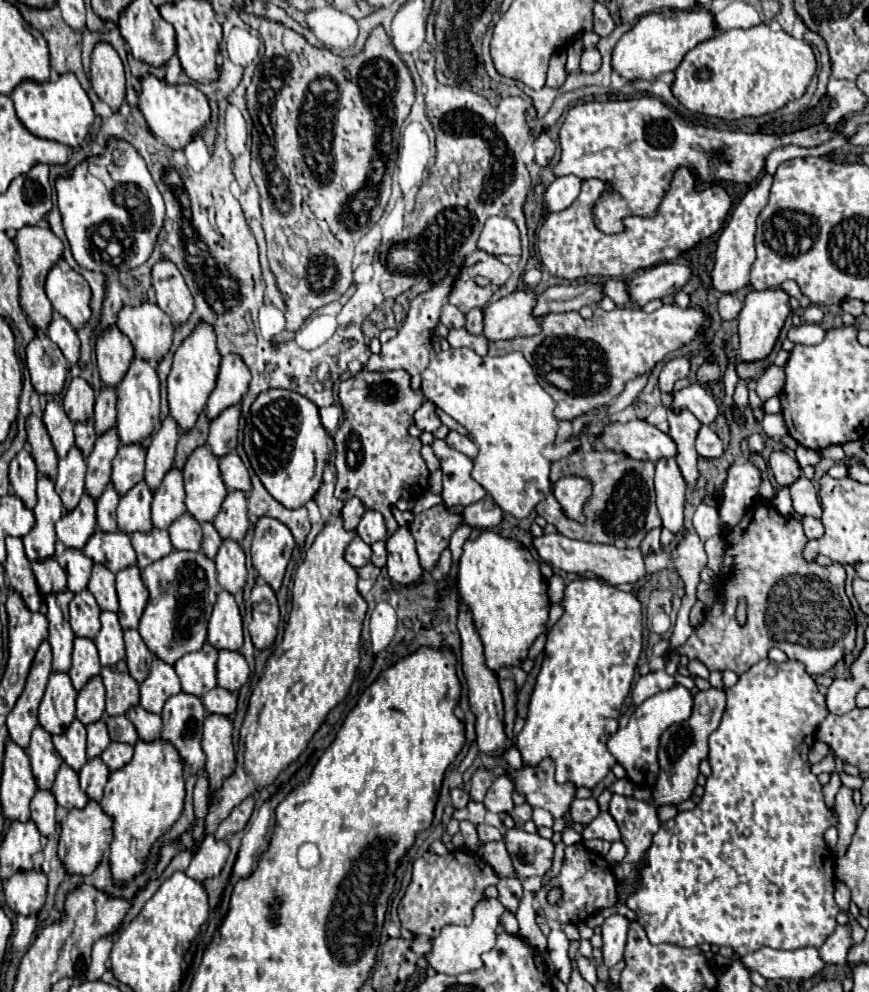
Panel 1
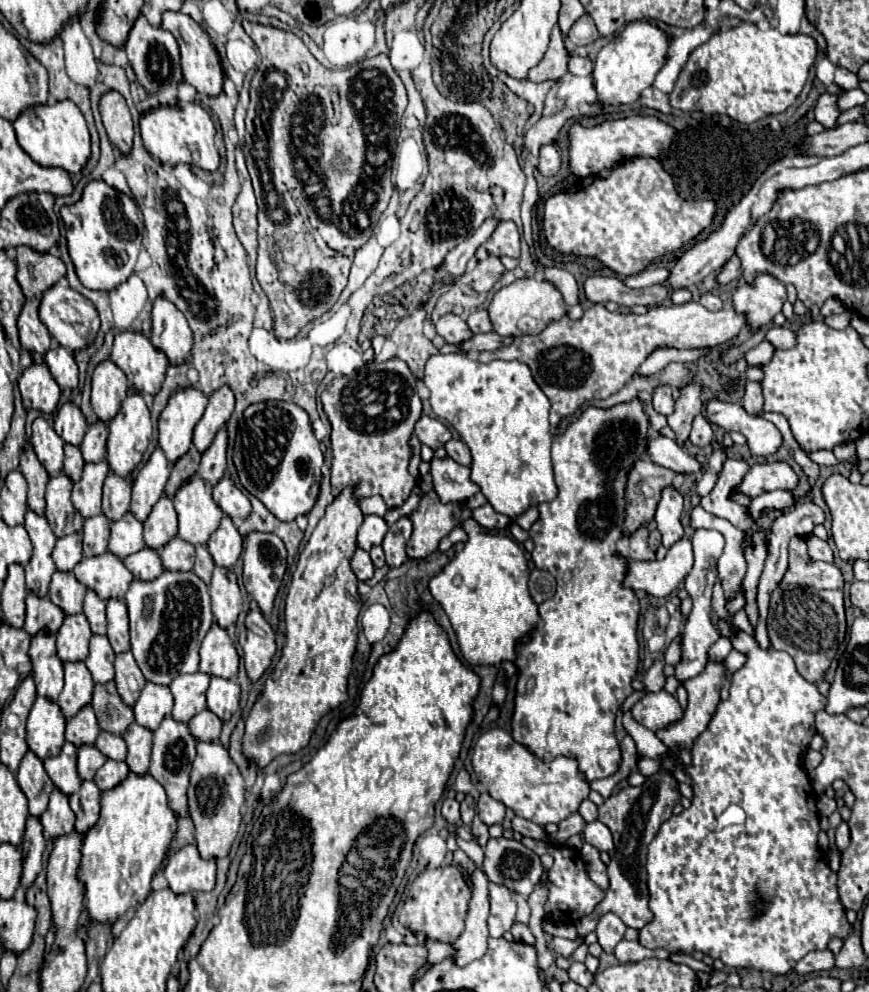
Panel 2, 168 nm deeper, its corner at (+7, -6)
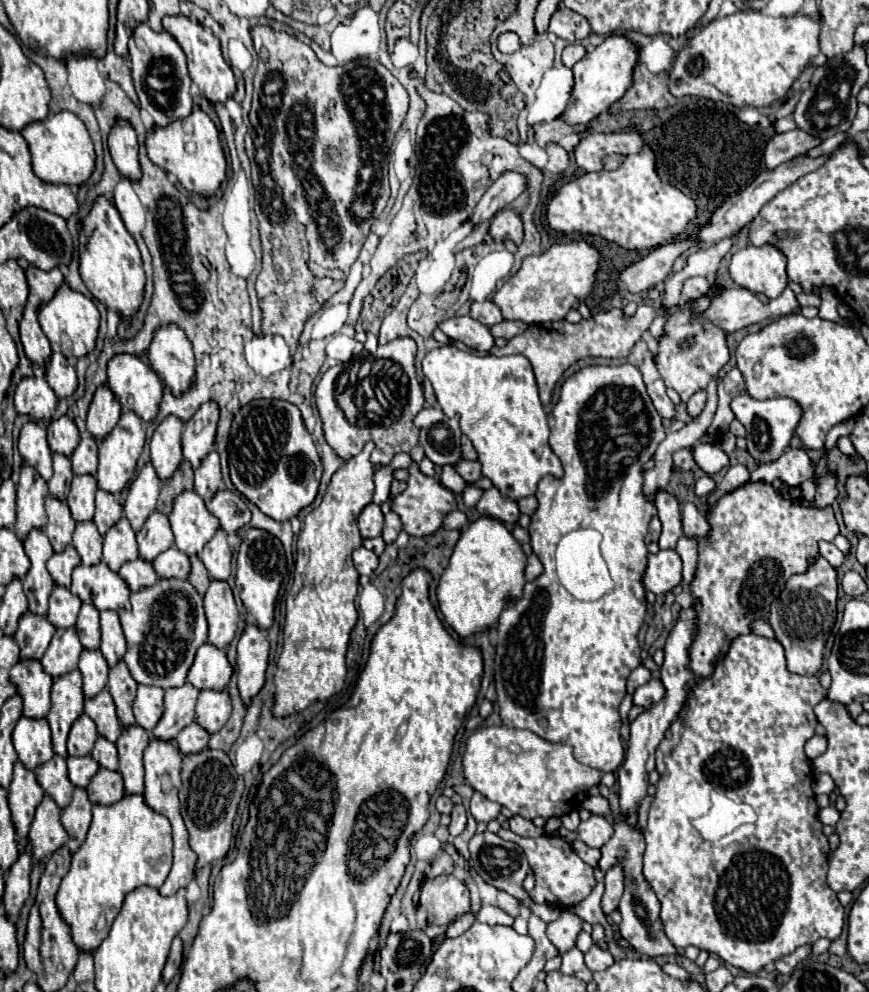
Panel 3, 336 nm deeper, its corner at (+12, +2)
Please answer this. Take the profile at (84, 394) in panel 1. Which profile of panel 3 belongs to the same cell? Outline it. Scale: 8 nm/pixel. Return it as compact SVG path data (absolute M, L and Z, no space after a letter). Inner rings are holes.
M62 416L48 426L48 446L52 452L60 452L64 456L70 456L76 450L78 442L80 442L78 428L72 418Z

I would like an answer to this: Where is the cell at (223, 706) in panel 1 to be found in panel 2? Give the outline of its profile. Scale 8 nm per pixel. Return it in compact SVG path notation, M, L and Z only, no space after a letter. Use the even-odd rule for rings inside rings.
M203 710L197 716L193 716L193 720L189 720L189 730L195 736L195 740L217 740L221 734L221 720L217 720L217 716L213 716L213 712Z

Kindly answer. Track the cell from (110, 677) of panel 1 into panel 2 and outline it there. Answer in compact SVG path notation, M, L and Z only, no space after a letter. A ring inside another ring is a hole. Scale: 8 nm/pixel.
M113 680L105 684L95 684L91 706L101 730L105 732L123 734L125 728L133 722L133 708L121 700Z

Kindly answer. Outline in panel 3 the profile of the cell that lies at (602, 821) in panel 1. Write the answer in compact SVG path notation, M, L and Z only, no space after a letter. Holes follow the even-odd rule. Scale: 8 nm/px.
M592 814L586 822L580 822L578 826L580 840L590 848L602 848L610 840L612 832L614 832L612 824L604 816L596 816L596 814Z

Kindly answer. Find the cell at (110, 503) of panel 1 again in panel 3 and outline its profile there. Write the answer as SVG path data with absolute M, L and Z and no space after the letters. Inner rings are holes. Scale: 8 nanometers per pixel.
M80 522L76 524L72 546L82 558L82 564L94 566L102 560L102 536L96 530L94 522Z

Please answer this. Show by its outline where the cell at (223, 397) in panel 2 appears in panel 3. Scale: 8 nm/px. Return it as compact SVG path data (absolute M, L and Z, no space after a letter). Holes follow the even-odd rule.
M206 402L184 426L182 452L184 460L188 460L192 468L198 468L200 462L208 456L208 452L214 450L218 412L220 410L216 402Z

